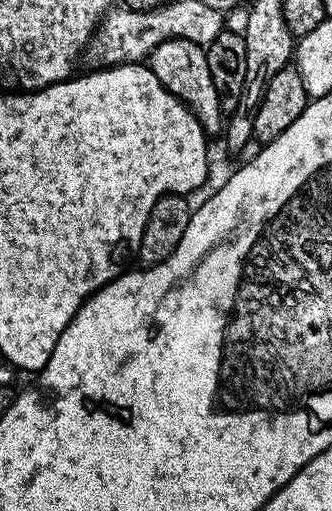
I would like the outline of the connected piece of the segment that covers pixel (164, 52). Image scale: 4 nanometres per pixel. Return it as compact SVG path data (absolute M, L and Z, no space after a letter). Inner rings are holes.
M168 39L157 45L148 58L148 68L162 86L174 98L189 109L207 135L221 134L224 129L224 114L220 107L220 95L216 95L216 83L212 83L212 71L208 71L205 48L188 39Z

